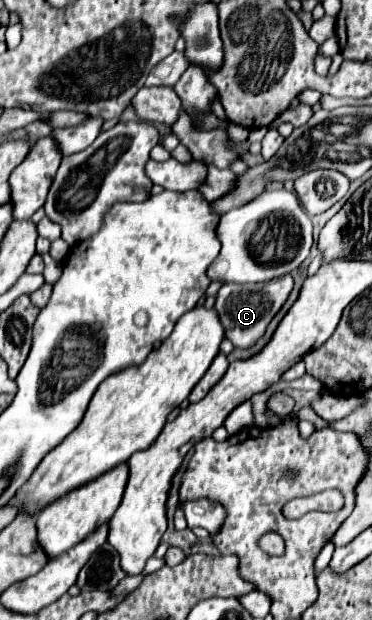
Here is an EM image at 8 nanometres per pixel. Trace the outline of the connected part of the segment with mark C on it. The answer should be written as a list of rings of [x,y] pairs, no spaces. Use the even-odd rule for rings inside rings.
[[[283,275],[279,279],[271,279],[267,283],[249,283],[249,285],[237,285],[237,283],[223,283],[223,287],[217,293],[215,311],[221,319],[221,325],[225,329],[225,337],[235,347],[251,347],[267,329],[269,321],[275,317],[275,313],[281,309],[285,299],[289,297],[293,289],[291,275]]]

